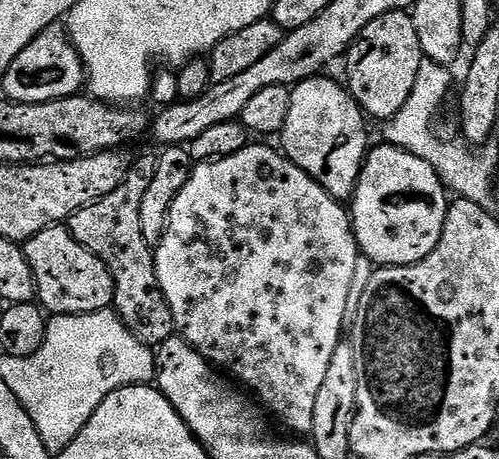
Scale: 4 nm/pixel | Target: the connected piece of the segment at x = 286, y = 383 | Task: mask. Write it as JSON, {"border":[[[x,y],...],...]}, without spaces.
{"border":[[[248,144],[245,148],[241,148],[241,152],[233,152],[233,156],[214,158],[212,162],[201,162],[196,165],[188,182],[185,183],[185,188],[181,188],[177,200],[173,200],[173,208],[169,212],[163,238],[158,246],[154,247],[155,275],[159,281],[159,293],[165,303],[165,310],[167,306],[168,312],[171,313],[168,314],[169,321],[174,324],[178,337],[184,338],[206,362],[218,368],[224,375],[232,379],[240,378],[235,380],[242,383],[254,395],[258,405],[272,419],[275,417],[285,429],[292,430],[287,432],[295,436],[307,436],[313,428],[313,407],[317,400],[317,392],[325,381],[329,359],[333,357],[333,352],[337,352],[345,334],[343,325],[345,304],[351,302],[349,288],[353,284],[353,271],[356,270],[357,260],[361,255],[355,239],[355,229],[351,226],[348,207],[333,196],[329,196],[329,192],[325,192],[325,188],[321,188],[317,180],[301,172],[301,168],[290,162],[286,154],[276,147],[275,150],[271,146]]]}

